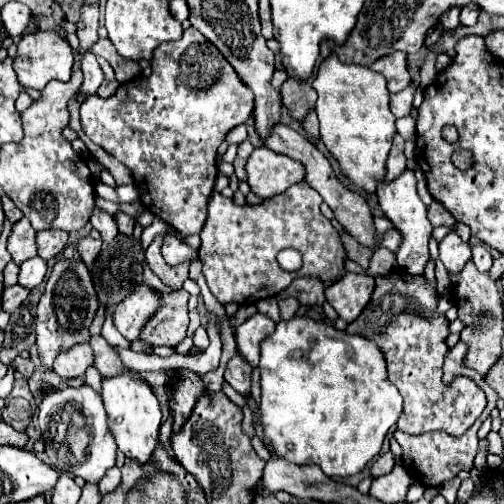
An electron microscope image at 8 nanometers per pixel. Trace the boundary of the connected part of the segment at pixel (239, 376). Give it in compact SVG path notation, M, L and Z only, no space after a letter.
M234 356L228 366L226 366L226 382L238 390L240 394L248 394L250 392L250 372L252 372L252 366L248 366L240 356Z

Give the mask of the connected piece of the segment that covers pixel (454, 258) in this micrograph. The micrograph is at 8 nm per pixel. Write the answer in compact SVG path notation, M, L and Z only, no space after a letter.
M456 232L446 234L444 240L438 244L438 250L440 250L442 264L452 274L460 272L464 264L470 260L470 244L464 242Z

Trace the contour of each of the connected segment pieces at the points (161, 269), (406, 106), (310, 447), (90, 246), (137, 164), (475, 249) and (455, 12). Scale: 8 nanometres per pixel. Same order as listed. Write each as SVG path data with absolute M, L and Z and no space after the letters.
M156 236L154 242L150 244L150 248L146 250L146 260L152 268L152 272L170 288L182 288L184 280L188 278L188 268L190 262L178 264L178 266L168 266L160 254L160 246L162 246L162 236Z
M410 82L408 88L404 88L402 92L390 96L390 110L396 118L406 118L412 112L414 92L416 92L416 86L414 86L414 82Z
M294 316L288 322L278 322L274 334L260 348L260 414L266 450L290 464L296 464L296 460L318 464L330 478L358 474L380 452L390 426L402 412L402 396L388 380L386 358L378 344L364 336L340 332L322 320Z
M86 236L86 238L82 238L82 240L78 242L78 254L82 256L82 260L84 260L86 264L94 264L94 260L98 260L100 246L102 246L100 240L94 240L94 238Z
M194 28L184 30L182 38L176 42L160 44L152 54L150 68L150 76L138 76L136 80L120 84L116 94L110 98L100 98L98 94L88 96L80 104L82 130L94 144L108 150L132 172L140 202L152 214L184 236L198 234L206 222L206 206L218 176L216 150L234 126L244 124L250 118L252 94L248 88L244 88L242 80L218 52L218 48Z
M478 244L478 246L472 246L472 262L476 264L476 268L480 272L486 272L490 270L492 266L492 254L486 250L486 246Z
M452 8L441 16L440 23L443 28L446 28L446 30L454 30L460 24L460 10L460 8Z

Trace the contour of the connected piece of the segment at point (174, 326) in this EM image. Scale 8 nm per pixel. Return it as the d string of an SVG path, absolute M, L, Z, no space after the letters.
M186 290L164 292L164 308L156 312L150 324L144 326L140 338L152 346L176 348L186 338L188 328L188 298Z

